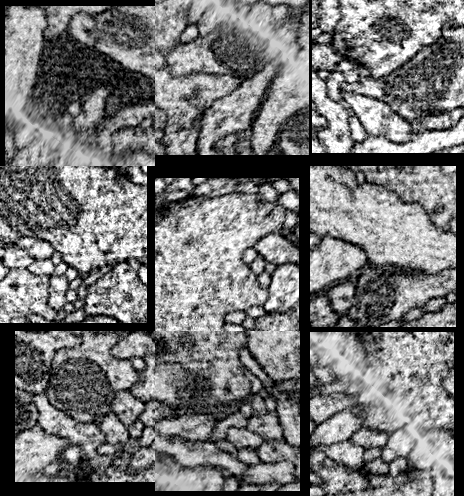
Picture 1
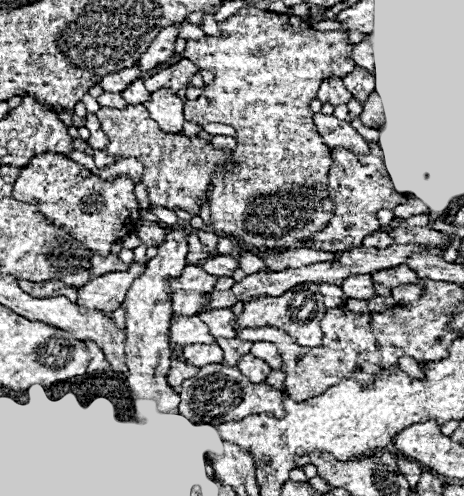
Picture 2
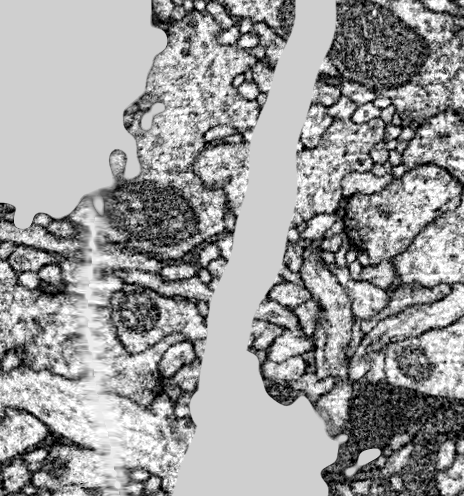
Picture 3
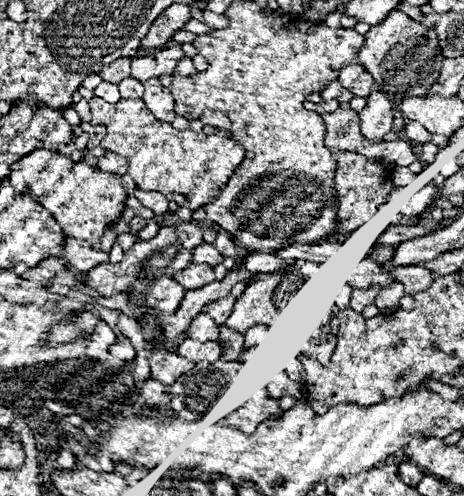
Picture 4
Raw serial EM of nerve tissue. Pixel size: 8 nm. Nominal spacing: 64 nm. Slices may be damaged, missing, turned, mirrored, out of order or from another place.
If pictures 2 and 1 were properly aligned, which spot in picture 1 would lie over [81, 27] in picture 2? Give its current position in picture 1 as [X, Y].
[65, 195]

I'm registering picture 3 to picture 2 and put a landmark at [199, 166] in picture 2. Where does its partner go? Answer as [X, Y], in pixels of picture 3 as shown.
[240, 169]

